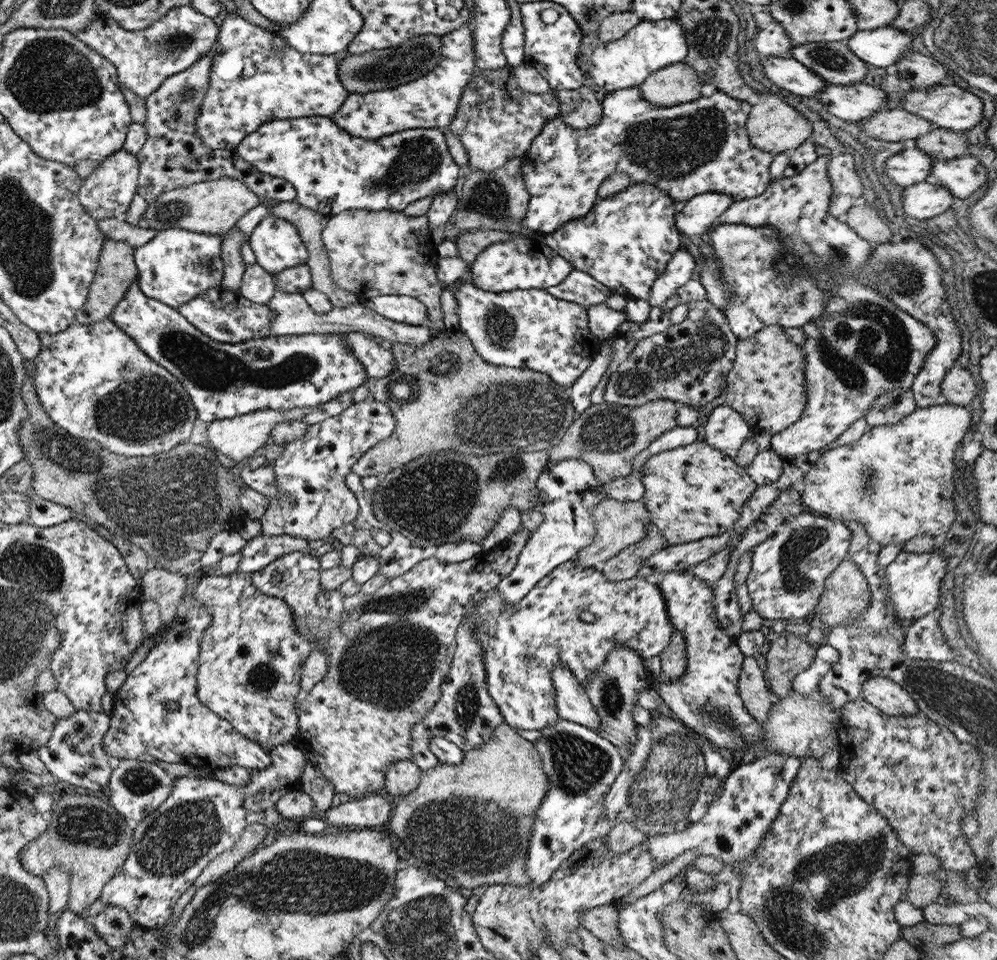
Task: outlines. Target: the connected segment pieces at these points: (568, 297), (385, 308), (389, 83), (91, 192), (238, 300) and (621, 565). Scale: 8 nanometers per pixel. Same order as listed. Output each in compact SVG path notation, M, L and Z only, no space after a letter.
M574 268L560 284L547 288L546 291L559 300L575 302L584 309L603 304L613 295L610 288L598 282L589 274Z
M381 295L361 299L360 304L379 316L411 326L425 325L427 309L416 298L403 295Z
M434 34L415 36L405 40L401 45L384 48L384 50L372 50L362 54L348 53L340 60L338 79L349 93L364 94L396 88L427 75L438 65L440 53L442 53L442 35Z
M123 148L101 161L90 176L83 179L78 198L84 210L96 220L122 217L128 211L138 189L140 164L136 155Z
M216 286L206 290L194 301L185 302L177 309L202 335L218 343L238 344L269 337L271 316L267 305L255 304L240 295L239 290Z
M651 522L647 529L648 534L640 539L640 542L627 546L599 568L608 581L618 583L620 580L634 578L642 567L644 559L648 559L650 555L668 547L666 540L662 538L660 530L654 523Z

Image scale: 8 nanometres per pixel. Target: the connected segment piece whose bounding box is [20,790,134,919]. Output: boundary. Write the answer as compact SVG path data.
M56 790L55 802L50 813L47 814L48 829L40 833L21 851L22 867L32 874L43 877L44 872L52 868L66 870L70 876L70 896L66 906L70 911L79 915L79 918L88 918L85 911L88 905L101 898L102 889L112 877L120 871L129 856L129 849L133 838L134 824L124 819L111 805L105 795L86 796L71 795Z

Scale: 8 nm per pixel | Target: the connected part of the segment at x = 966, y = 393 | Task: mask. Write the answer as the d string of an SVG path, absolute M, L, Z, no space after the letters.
M960 366L953 367L944 376L941 388L943 402L960 406L969 406L978 392L974 378Z

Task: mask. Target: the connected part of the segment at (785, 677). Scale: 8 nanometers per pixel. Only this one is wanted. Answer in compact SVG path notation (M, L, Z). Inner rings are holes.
M796 634L773 642L766 656L766 677L772 694L780 699L788 696L794 677L812 664L815 654L816 646Z

